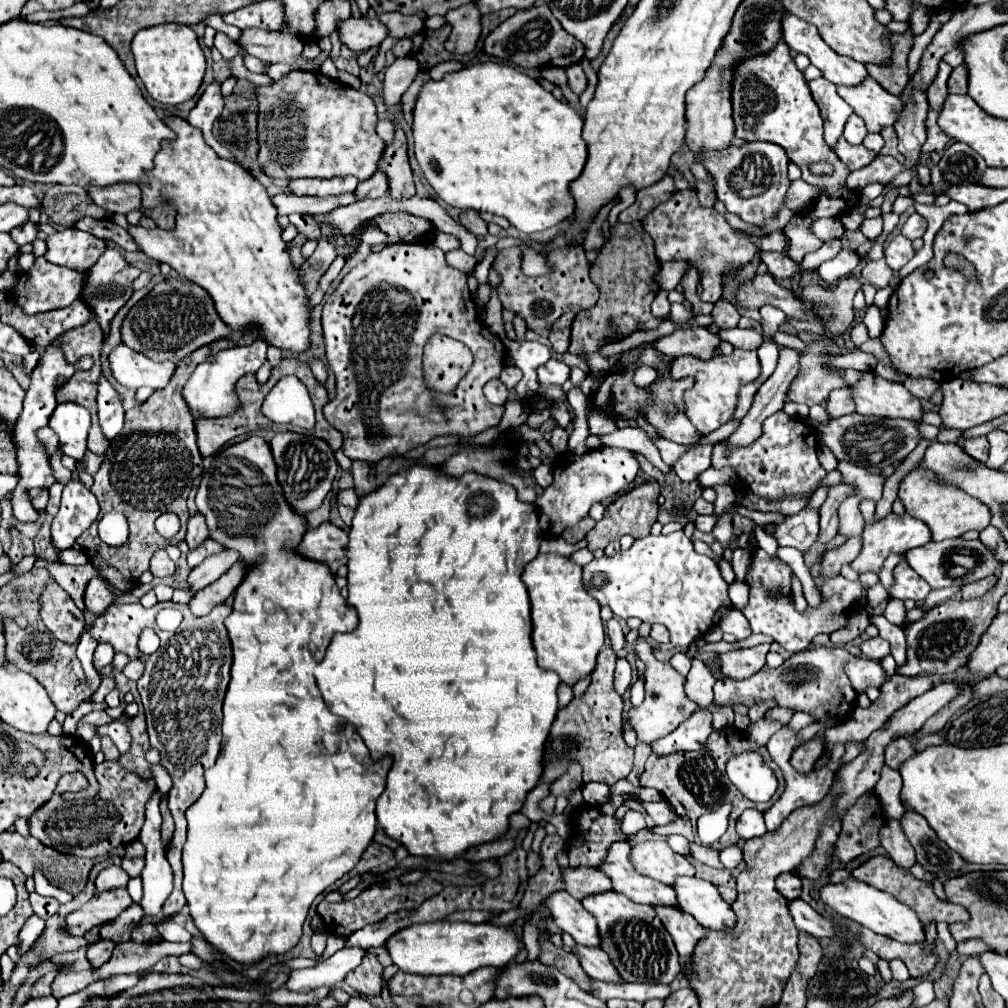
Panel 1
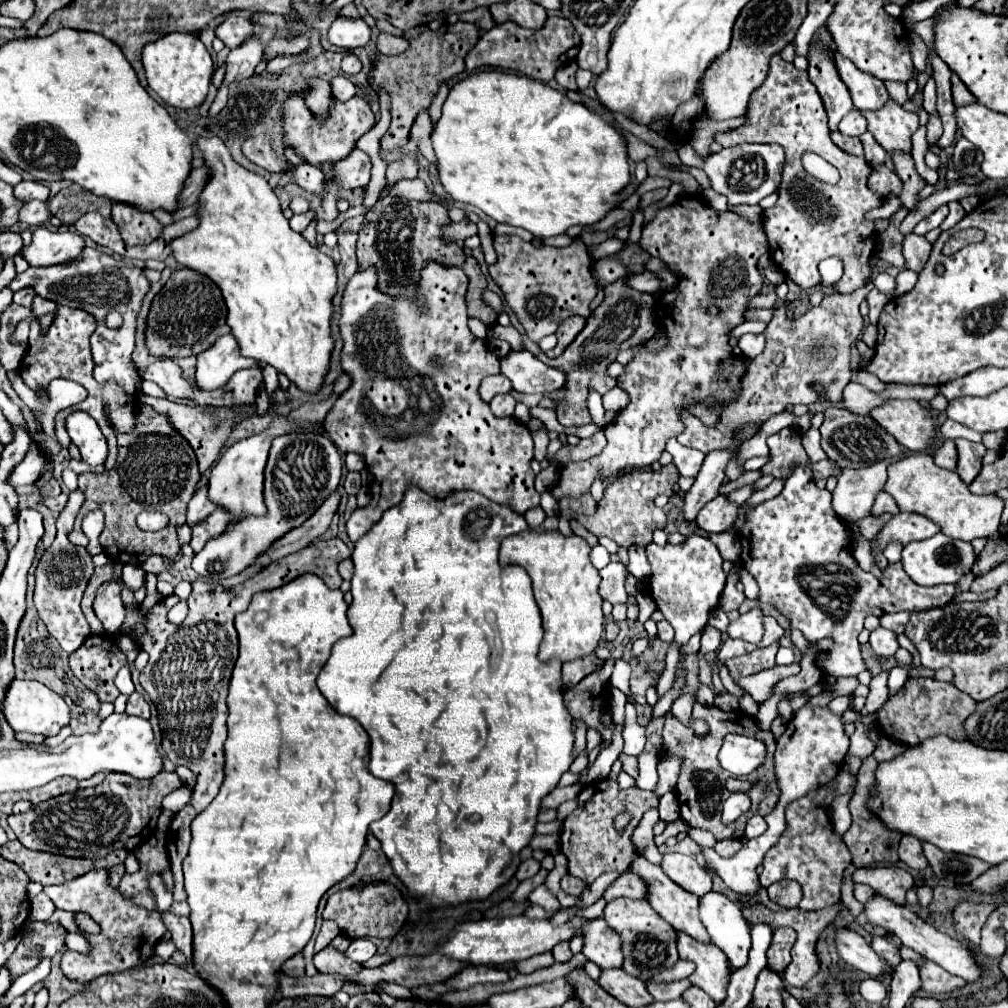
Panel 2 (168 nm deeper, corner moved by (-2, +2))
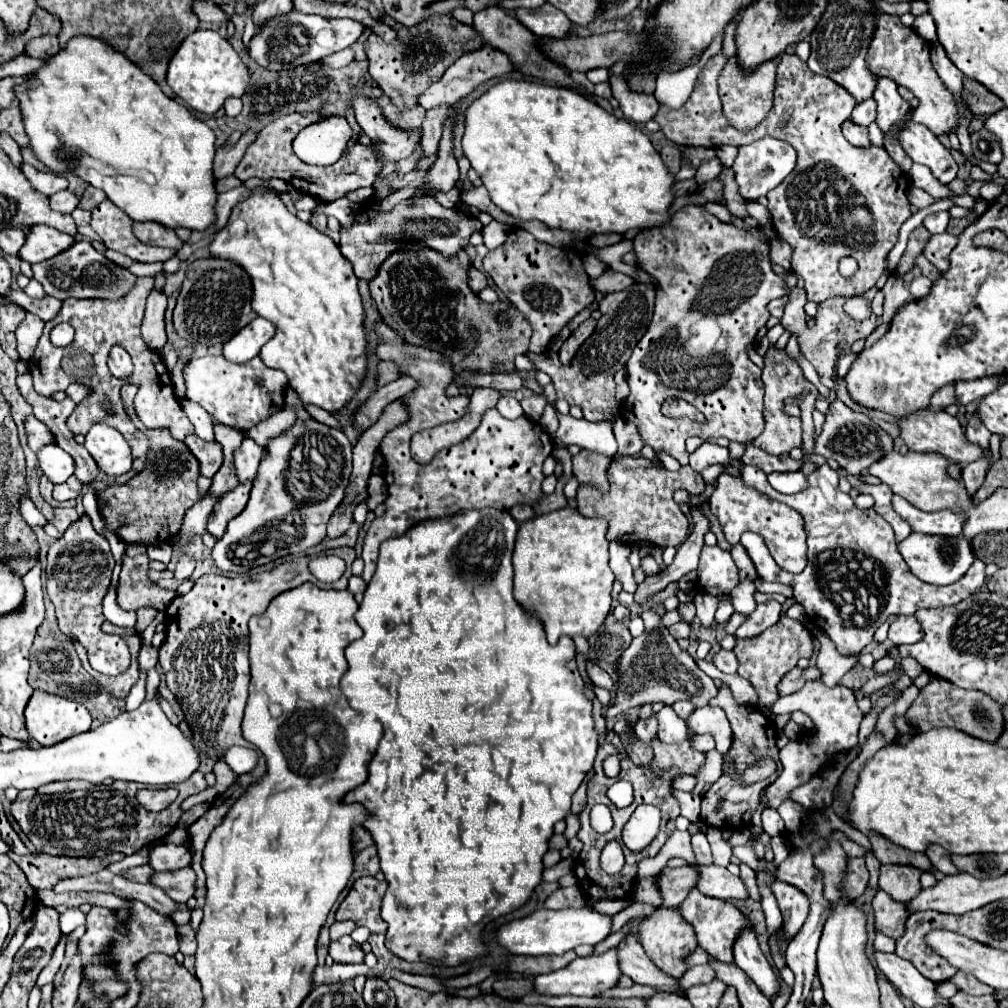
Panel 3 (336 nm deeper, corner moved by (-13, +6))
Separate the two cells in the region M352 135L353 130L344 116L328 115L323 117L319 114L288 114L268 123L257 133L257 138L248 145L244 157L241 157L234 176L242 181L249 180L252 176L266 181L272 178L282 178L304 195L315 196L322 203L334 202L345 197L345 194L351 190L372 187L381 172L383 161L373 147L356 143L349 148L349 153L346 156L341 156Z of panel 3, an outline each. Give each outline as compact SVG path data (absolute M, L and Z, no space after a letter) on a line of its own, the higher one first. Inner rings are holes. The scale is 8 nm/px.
M288 114L268 123L260 132L252 144L248 145L244 157L241 157L234 176L242 181L249 180L252 176L262 180L282 178L289 182L298 192L304 195L315 196L322 203L334 202L345 197L345 194L357 188L372 187L373 182L379 176L382 167L382 159L373 147L356 143L349 148L349 153L339 158L328 166L308 165L302 162L296 154L292 143L305 126L310 126L323 118L319 114Z
M328 115L305 126L294 137L294 154L308 165L328 166L341 158L353 130L346 118Z

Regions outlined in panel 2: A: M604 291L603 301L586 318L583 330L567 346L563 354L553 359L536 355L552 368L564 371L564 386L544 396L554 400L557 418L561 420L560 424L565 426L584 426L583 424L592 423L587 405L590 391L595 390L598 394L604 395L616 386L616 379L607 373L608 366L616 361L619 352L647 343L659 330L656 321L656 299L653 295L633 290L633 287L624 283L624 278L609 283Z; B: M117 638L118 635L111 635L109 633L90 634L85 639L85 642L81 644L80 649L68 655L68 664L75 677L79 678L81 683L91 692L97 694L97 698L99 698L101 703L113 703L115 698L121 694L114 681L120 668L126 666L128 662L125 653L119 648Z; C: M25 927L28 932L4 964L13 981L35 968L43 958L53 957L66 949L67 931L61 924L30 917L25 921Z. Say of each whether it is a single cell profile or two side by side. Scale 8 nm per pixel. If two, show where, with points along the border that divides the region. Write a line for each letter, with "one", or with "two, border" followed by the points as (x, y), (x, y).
A: one
B: one
C: one

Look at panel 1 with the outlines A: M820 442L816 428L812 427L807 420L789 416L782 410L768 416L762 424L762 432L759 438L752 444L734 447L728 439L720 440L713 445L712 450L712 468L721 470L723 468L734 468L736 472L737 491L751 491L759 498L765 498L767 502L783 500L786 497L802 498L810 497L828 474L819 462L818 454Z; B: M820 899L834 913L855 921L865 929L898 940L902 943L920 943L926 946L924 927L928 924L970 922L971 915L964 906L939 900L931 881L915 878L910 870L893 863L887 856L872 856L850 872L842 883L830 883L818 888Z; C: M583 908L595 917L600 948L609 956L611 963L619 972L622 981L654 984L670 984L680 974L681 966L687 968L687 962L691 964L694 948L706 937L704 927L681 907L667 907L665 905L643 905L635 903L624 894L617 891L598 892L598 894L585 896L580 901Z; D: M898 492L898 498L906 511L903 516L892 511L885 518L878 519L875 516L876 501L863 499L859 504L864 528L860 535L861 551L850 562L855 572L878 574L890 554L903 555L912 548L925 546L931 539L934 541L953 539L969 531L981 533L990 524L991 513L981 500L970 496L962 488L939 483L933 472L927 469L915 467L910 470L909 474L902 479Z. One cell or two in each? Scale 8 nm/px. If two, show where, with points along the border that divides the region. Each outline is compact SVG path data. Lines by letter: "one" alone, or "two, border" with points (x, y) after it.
A: one
B: two, border (850, 875), (852, 874), (874, 887), (885, 889), (893, 894), (916, 914), (923, 927)
C: two, border (652, 907), (660, 922), (671, 936), (678, 954), (678, 962), (681, 965)
D: two, border (906, 513), (919, 519), (928, 528), (932, 538)

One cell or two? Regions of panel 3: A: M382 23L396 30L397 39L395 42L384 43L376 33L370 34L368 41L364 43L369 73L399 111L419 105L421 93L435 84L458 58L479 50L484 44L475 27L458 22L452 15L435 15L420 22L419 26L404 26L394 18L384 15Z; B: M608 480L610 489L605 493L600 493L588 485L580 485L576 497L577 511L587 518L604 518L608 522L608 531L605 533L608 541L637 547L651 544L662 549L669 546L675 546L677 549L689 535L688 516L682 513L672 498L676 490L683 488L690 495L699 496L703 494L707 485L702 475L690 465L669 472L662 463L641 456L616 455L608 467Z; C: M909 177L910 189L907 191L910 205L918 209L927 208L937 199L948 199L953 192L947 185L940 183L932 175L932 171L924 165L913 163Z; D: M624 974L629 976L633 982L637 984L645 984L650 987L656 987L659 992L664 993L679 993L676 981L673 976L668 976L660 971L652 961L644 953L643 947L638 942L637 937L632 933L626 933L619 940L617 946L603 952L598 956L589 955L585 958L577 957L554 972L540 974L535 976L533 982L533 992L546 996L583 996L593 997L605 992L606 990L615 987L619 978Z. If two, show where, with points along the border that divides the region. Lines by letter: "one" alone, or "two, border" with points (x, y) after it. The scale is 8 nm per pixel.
A: one
B: one
C: two, border (910, 188), (923, 188), (937, 198)
D: two, border (615, 946), (617, 968), (622, 973)

